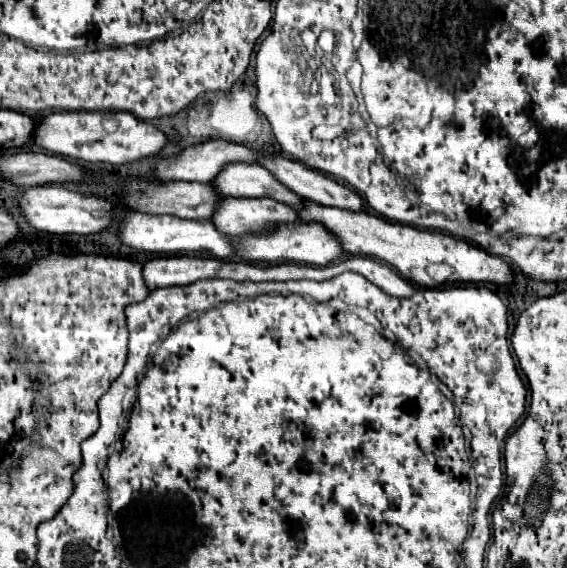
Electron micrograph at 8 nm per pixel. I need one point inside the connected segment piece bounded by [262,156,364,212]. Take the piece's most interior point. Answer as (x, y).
(306, 182)

